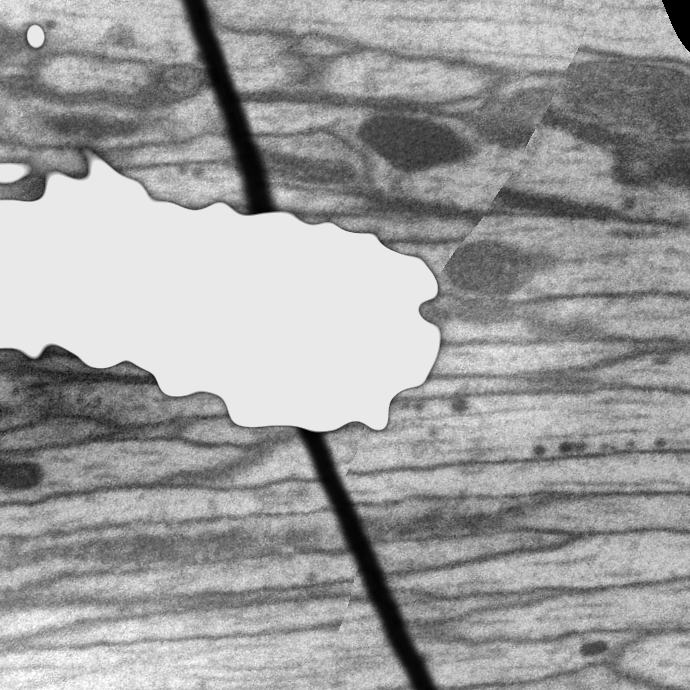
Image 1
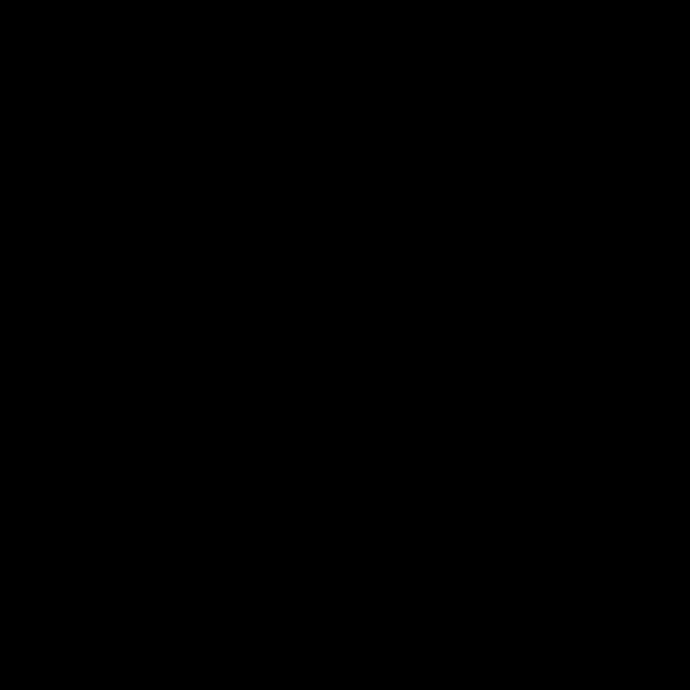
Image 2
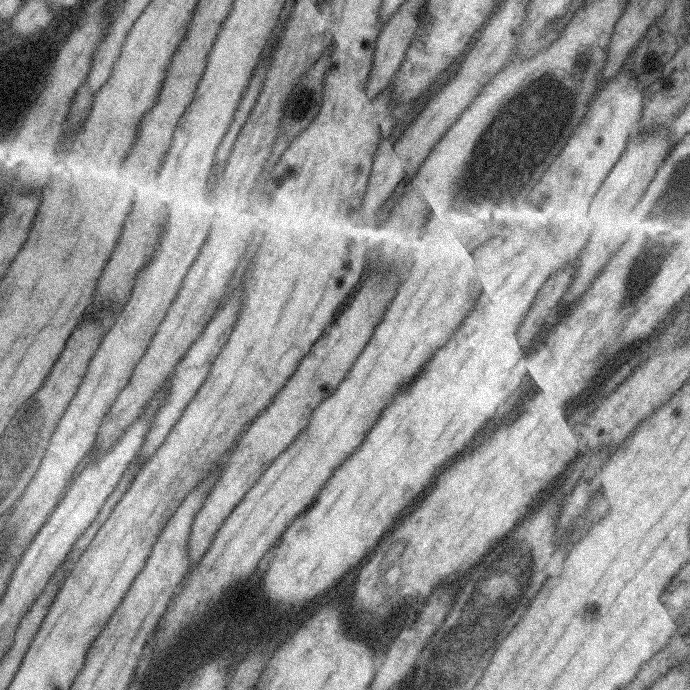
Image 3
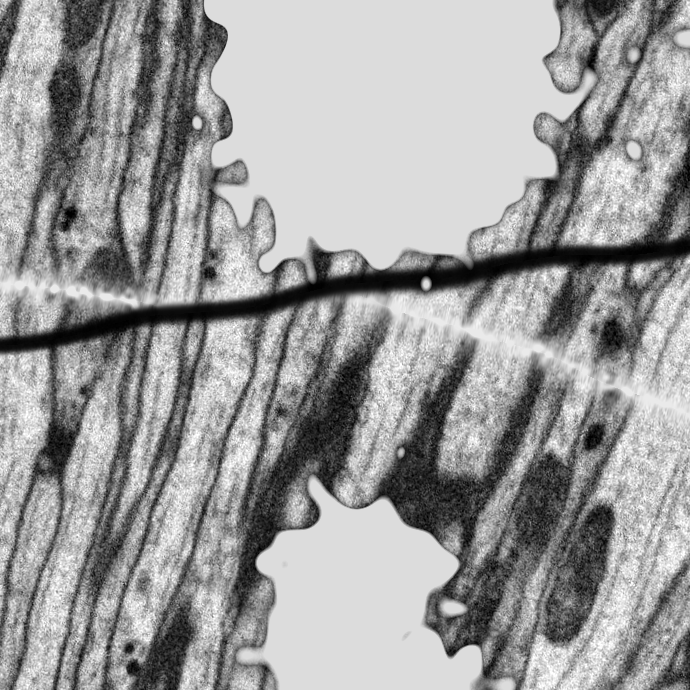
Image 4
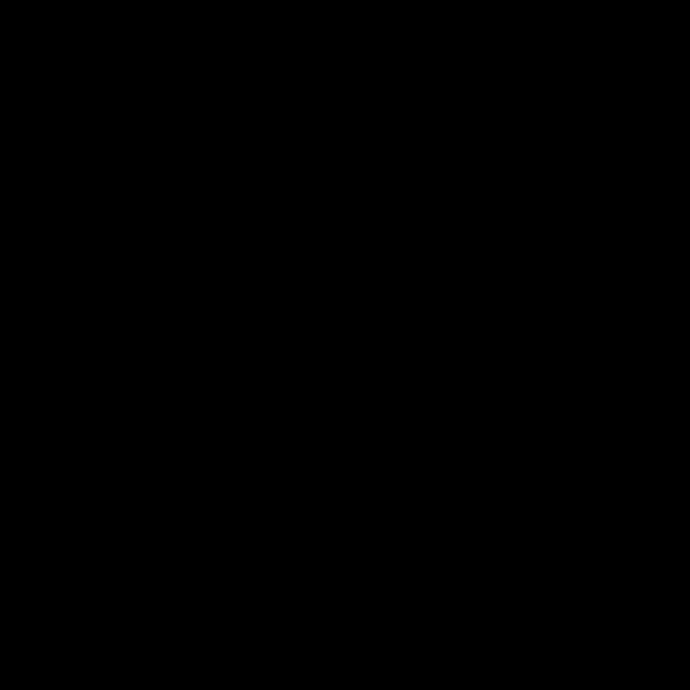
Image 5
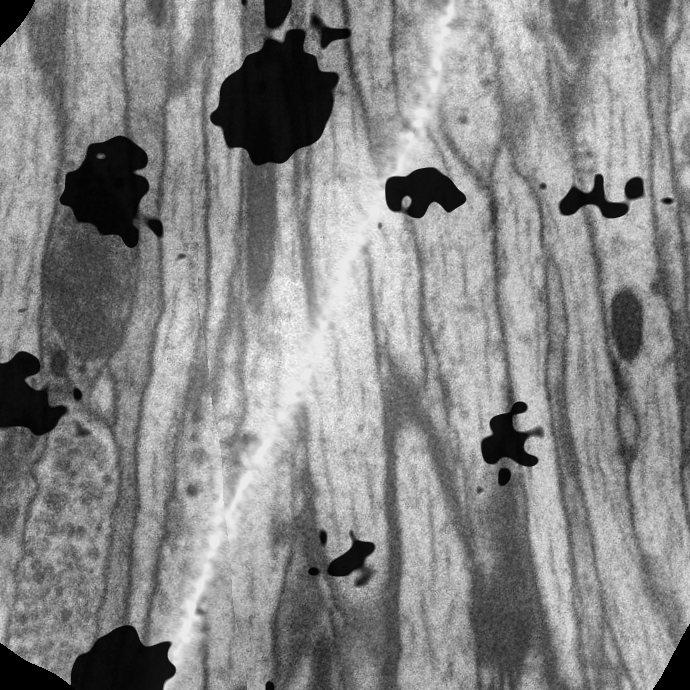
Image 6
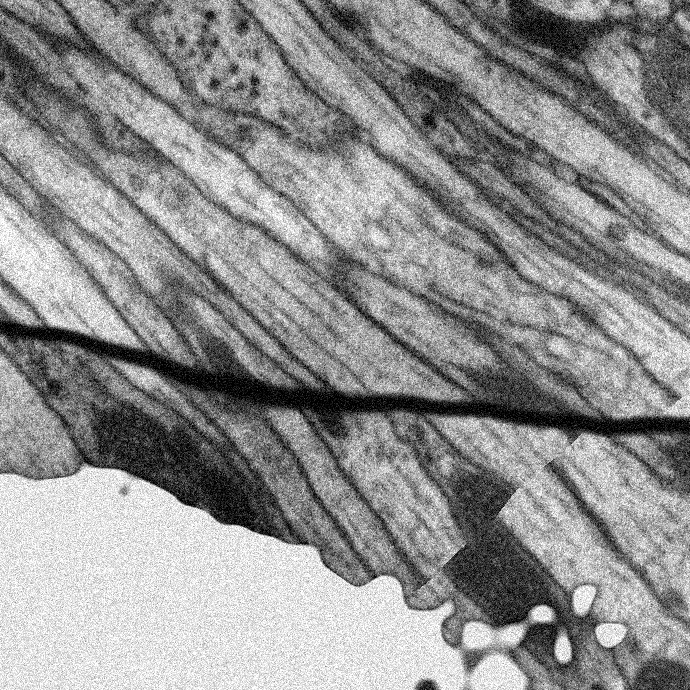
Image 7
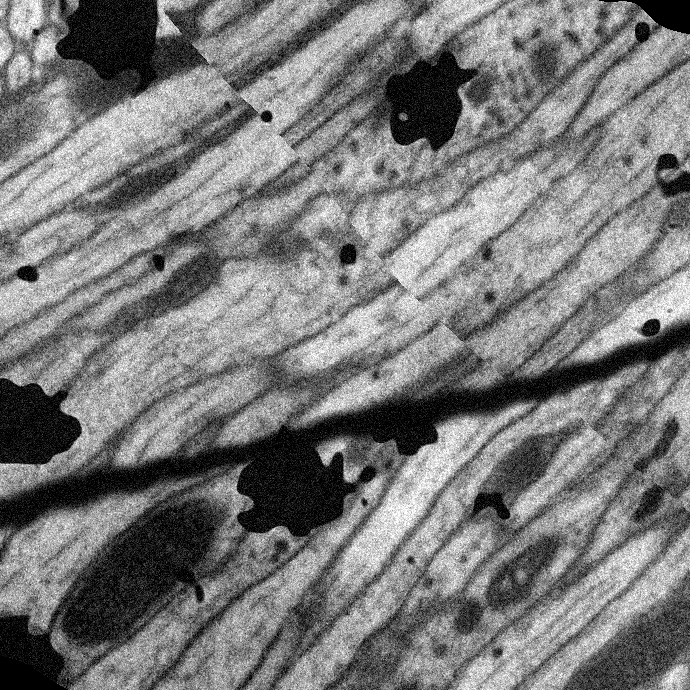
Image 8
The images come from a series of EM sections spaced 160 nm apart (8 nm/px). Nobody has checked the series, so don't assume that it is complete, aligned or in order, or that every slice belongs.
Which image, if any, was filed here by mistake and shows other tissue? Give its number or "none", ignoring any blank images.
none

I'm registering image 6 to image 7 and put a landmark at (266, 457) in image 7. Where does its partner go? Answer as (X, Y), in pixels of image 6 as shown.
(177, 352)

